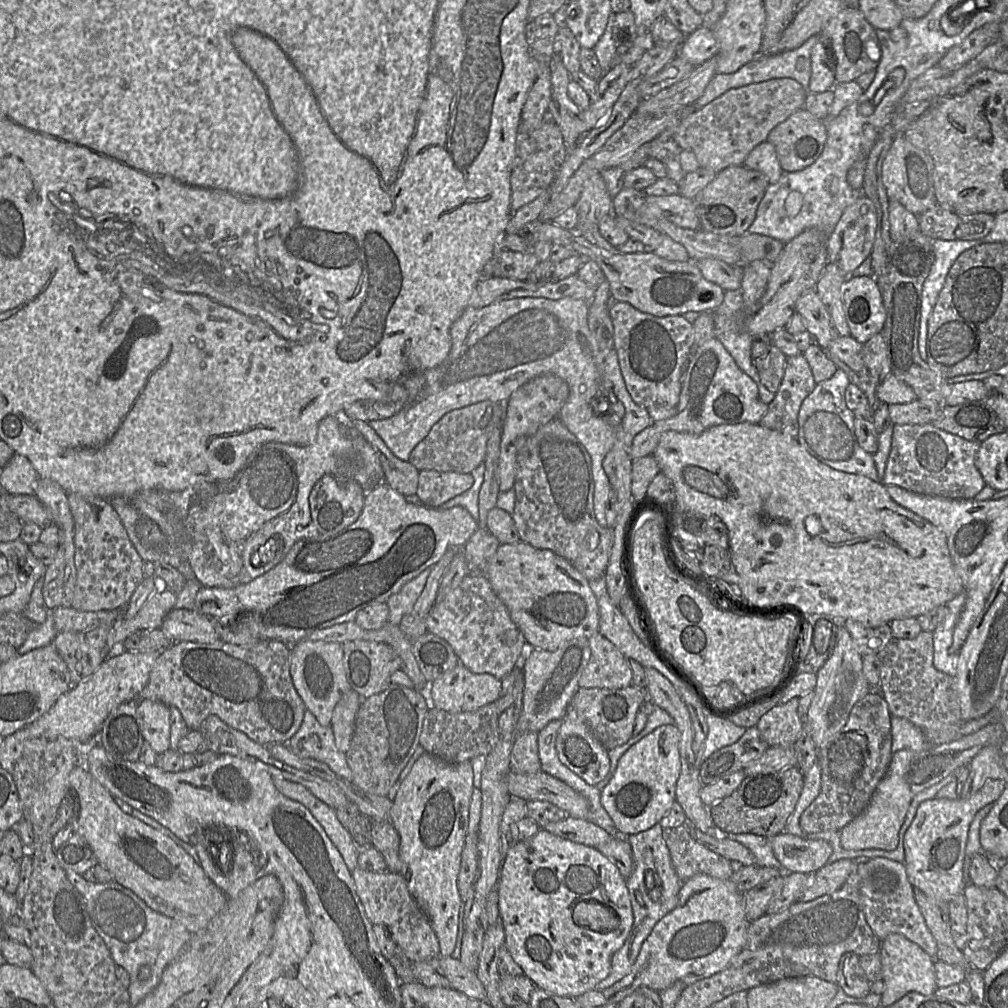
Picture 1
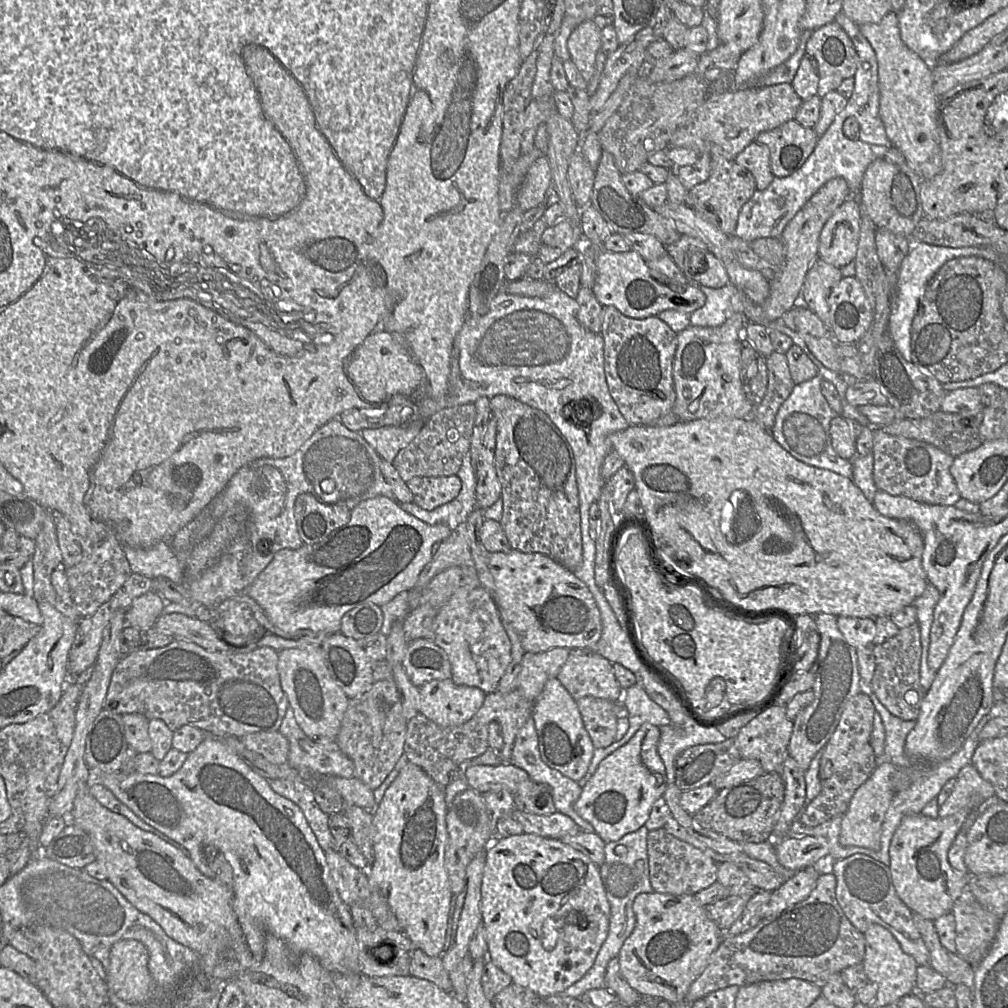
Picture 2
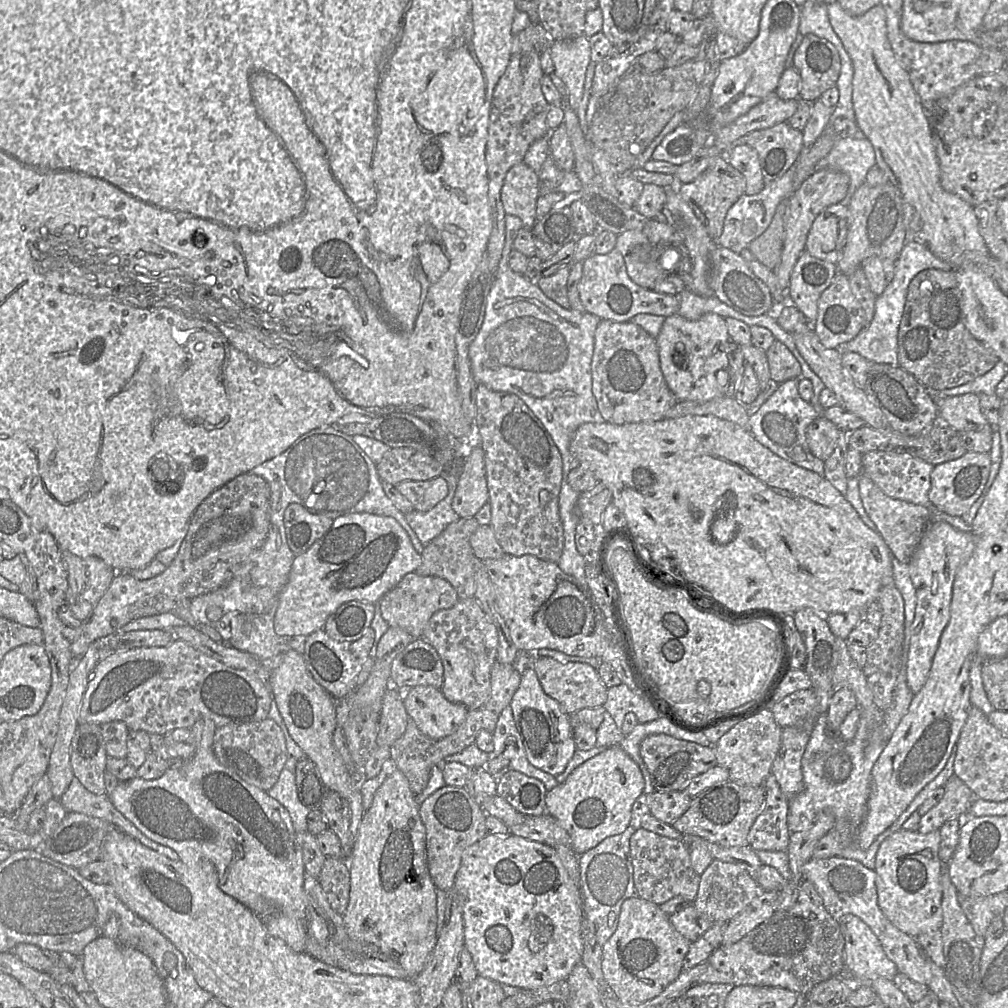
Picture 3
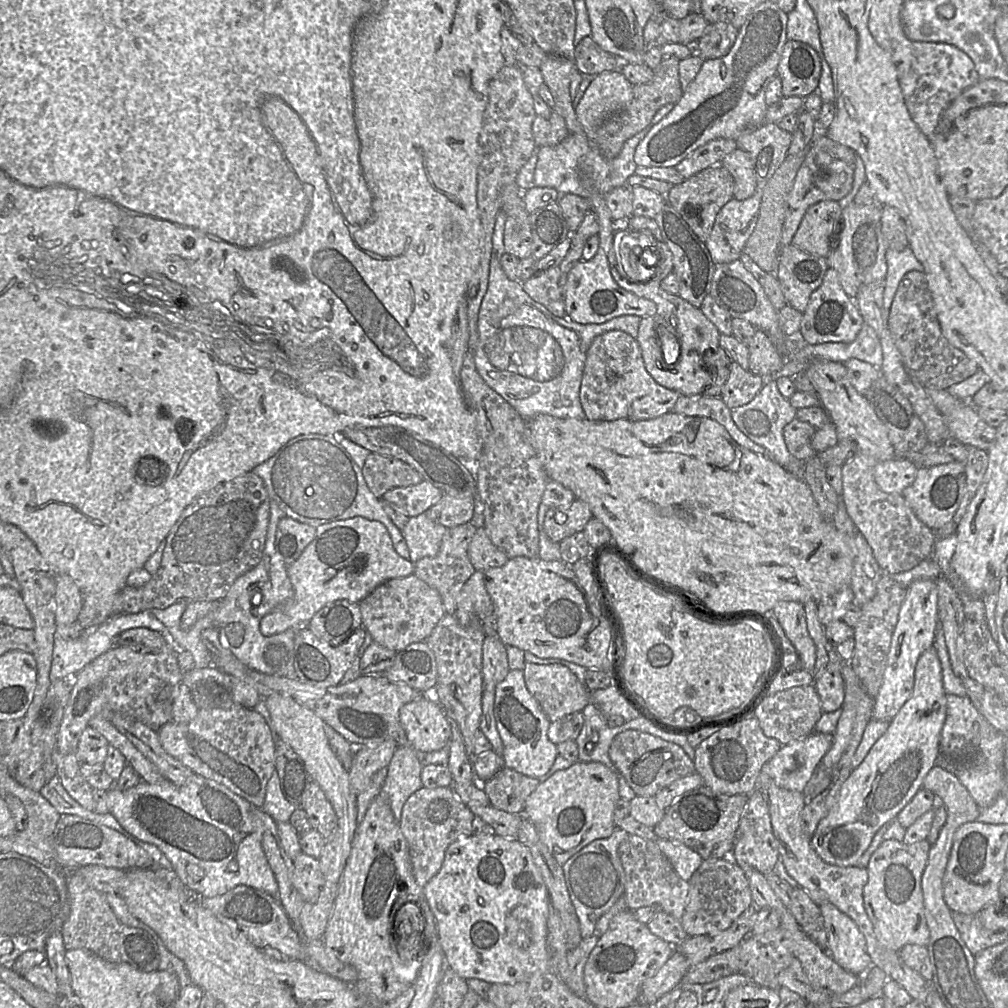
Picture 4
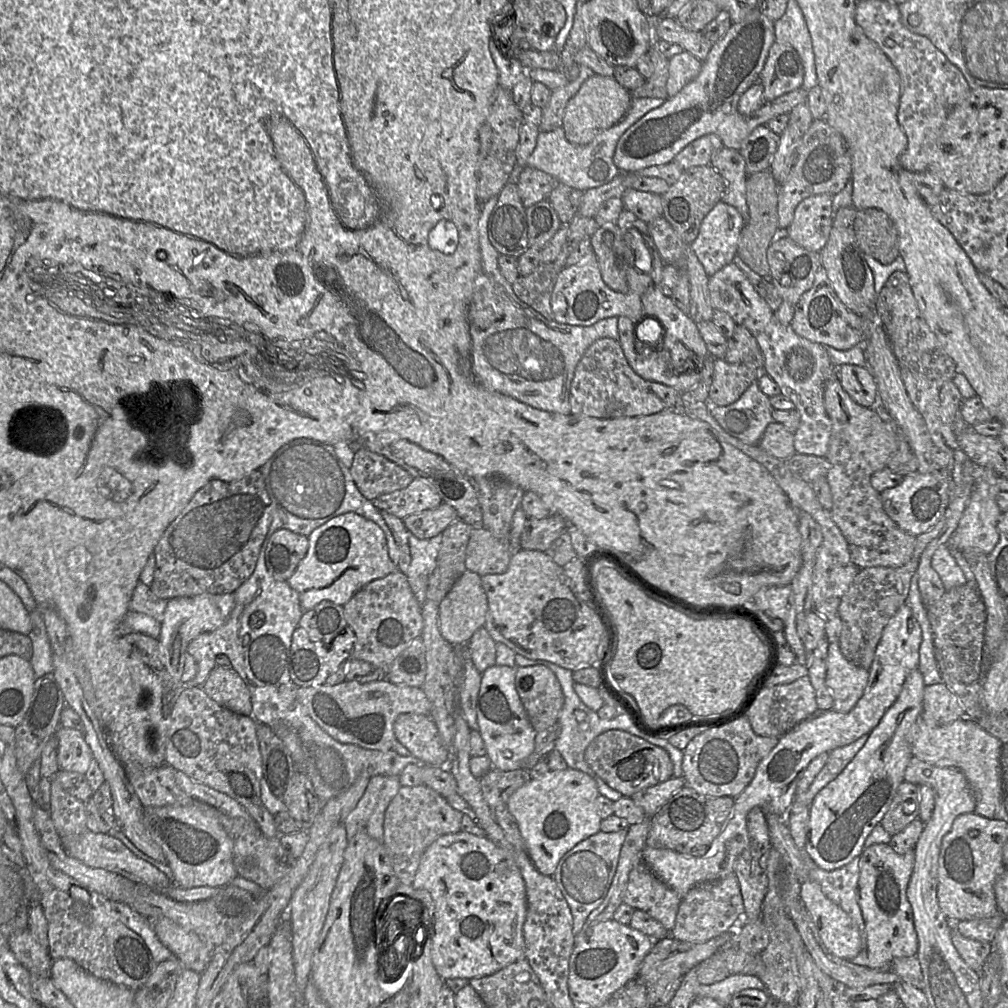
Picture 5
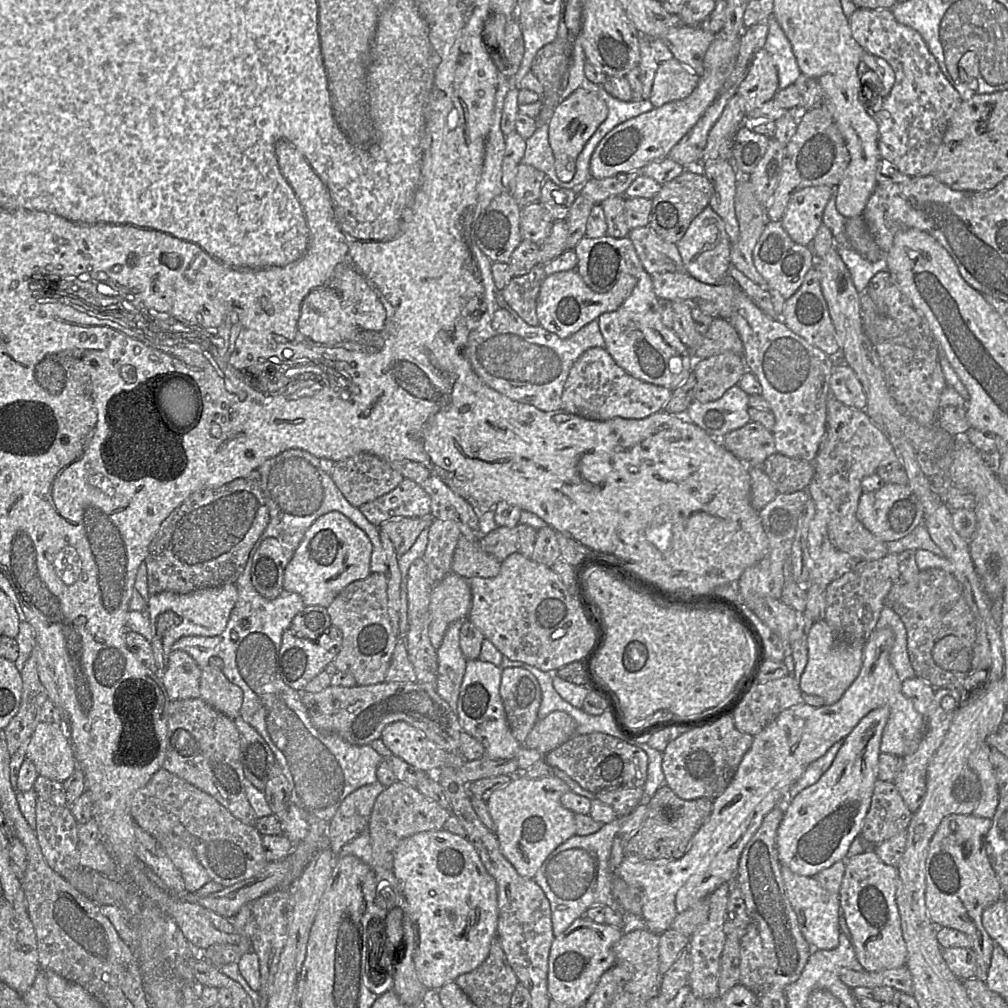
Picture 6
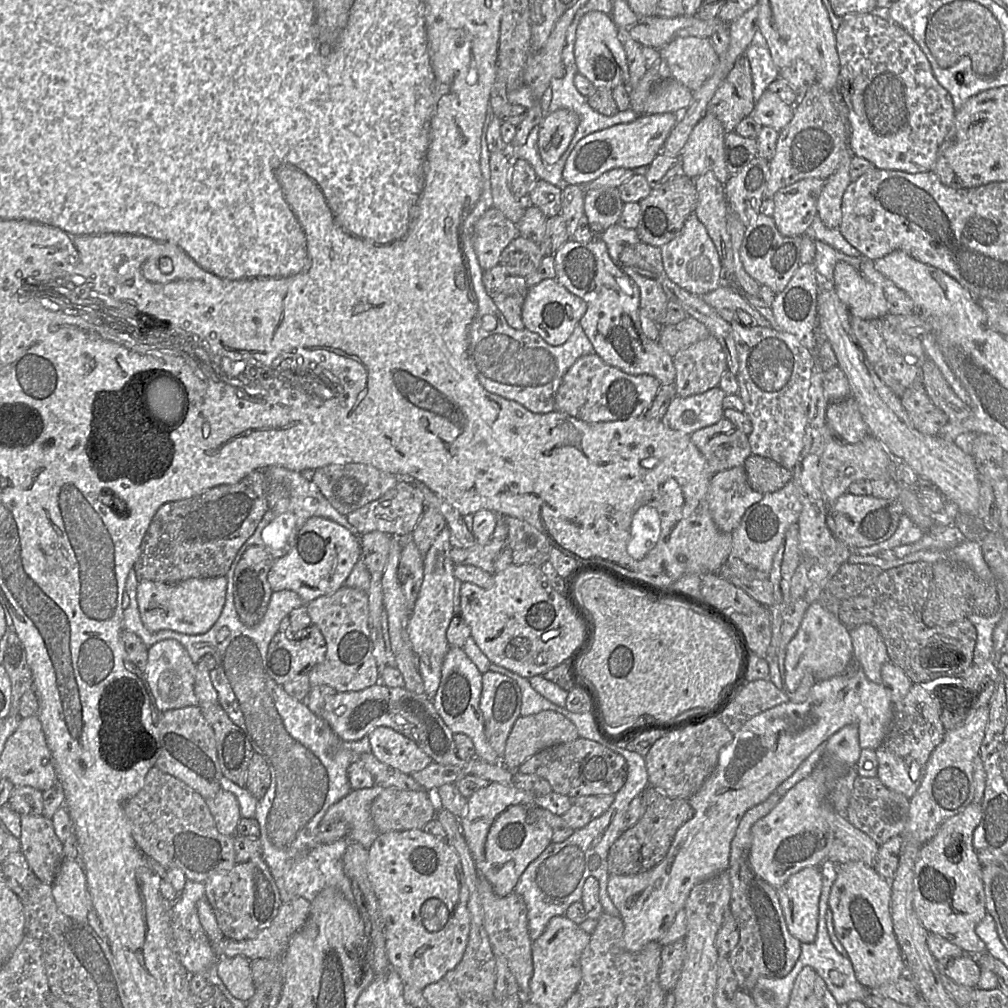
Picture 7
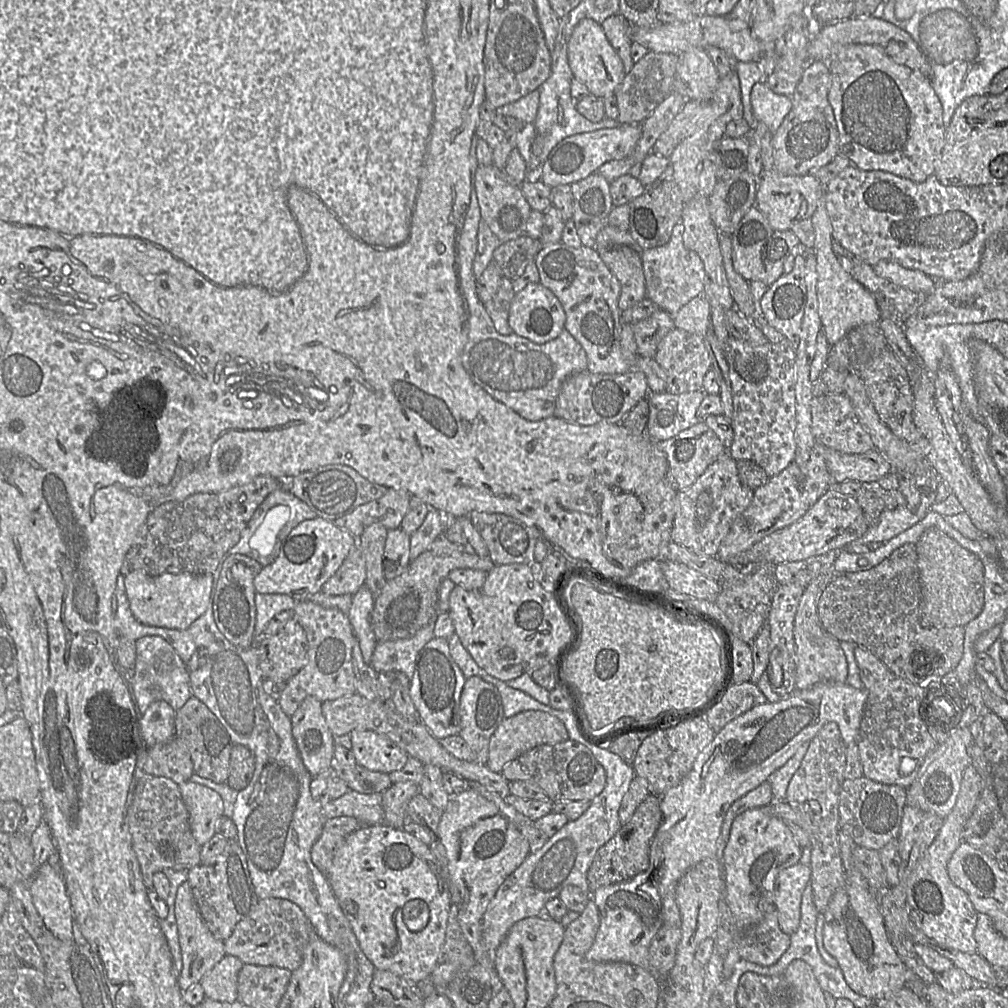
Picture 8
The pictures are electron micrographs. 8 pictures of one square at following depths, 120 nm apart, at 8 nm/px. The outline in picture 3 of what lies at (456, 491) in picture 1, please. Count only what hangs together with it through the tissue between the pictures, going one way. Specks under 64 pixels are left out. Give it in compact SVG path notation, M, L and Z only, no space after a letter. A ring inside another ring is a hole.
M442 476L424 481L406 480L395 487L420 512L431 510L448 494L448 482Z

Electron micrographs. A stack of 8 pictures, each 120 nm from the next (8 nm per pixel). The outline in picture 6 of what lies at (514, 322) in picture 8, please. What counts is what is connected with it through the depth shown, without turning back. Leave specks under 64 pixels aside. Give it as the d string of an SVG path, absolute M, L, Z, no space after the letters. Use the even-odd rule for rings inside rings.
M576 269L549 275L543 281L537 298L536 314L539 325L547 331L566 339L600 315L617 310L631 295L638 279L630 274L622 274L617 283L605 293L591 290Z

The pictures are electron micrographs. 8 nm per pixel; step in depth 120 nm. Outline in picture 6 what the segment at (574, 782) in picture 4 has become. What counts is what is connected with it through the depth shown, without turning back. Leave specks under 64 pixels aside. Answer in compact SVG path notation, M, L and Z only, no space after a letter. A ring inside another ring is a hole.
M522 776L514 778L508 785L493 792L486 801L500 851L520 876L533 878L545 859L558 846L576 835L576 814L561 804L561 797L569 791L572 791L570 786L556 776L540 779L528 779Z

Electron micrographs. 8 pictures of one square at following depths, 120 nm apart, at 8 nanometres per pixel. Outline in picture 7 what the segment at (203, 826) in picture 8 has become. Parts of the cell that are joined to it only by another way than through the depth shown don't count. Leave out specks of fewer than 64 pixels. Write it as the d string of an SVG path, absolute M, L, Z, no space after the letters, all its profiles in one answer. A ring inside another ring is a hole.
M221 790L215 797L207 799L206 803L219 833L234 836L241 819L239 804L235 796L228 791Z

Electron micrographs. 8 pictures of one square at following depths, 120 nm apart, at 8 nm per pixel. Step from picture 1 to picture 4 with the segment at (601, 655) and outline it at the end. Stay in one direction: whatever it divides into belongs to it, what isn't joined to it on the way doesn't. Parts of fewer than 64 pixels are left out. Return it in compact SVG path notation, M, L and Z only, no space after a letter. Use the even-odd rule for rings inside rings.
M527 663L523 669L524 680L530 694L537 700L551 722L567 715L581 712L591 702L591 692L569 668L559 664Z

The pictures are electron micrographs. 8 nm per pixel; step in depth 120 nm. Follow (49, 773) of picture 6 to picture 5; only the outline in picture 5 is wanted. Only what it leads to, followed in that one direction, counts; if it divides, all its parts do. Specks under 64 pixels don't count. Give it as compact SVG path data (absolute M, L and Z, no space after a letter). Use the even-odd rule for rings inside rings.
M60 727L55 738L58 741L57 762L60 770L85 774L93 756L80 730Z

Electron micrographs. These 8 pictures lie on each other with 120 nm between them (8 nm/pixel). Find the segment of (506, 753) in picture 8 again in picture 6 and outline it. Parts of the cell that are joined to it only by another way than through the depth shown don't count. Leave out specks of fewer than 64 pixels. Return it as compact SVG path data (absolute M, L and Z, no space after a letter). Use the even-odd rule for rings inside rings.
M551 712L535 723L521 746L546 755L574 737L576 727L576 721L566 712Z

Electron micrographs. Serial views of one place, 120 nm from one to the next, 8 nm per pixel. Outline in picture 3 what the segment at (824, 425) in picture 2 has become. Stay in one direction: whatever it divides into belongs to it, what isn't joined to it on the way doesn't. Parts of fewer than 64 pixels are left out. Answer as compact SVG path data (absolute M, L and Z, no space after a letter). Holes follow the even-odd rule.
M801 375L797 378L784 381L778 385L776 390L768 397L761 407L748 419L748 429L753 436L765 447L786 461L807 470L823 475L825 460L815 457L809 450L806 442L807 427L821 416L822 407L805 401L799 394L799 382L804 379Z

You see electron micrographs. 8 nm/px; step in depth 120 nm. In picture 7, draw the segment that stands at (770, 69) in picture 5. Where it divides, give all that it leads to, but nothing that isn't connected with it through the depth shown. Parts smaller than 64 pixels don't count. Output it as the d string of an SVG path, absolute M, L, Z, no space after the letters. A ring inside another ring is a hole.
M742 56L717 88L709 103L708 113L715 115L729 133L742 119L752 115L755 105L750 63Z

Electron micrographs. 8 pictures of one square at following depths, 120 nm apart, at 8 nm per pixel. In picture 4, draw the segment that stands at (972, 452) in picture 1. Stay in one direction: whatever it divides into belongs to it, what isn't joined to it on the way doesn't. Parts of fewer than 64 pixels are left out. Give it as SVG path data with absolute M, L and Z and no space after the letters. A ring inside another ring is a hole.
M893 458L879 462L873 472L878 488L888 494L902 494L916 478L918 466L909 459Z

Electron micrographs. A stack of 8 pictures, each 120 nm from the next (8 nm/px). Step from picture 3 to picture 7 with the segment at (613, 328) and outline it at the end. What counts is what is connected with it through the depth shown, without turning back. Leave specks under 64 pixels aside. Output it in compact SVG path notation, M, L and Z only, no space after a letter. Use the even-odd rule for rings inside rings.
M597 354L579 358L566 372L556 395L556 410L589 423L643 417L662 384L651 375L631 375L606 364Z

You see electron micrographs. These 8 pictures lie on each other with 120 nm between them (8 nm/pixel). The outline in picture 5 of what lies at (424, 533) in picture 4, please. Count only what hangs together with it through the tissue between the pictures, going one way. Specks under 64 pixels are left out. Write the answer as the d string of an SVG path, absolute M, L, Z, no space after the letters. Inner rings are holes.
M409 532L408 545L411 561L406 575L420 604L425 600L428 577L436 566L441 541L441 534L429 539L418 539Z

